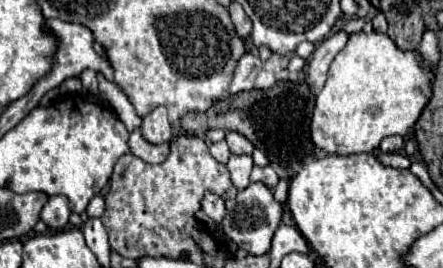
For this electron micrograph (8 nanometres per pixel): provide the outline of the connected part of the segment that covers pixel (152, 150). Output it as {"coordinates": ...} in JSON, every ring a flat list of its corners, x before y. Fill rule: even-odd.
{"coordinates":[[133,129,131,135,129,135,129,149,135,157,155,165,155,163,163,163,169,155,169,143,161,143,161,145,153,145,149,141,143,139,141,135,141,129]]}

